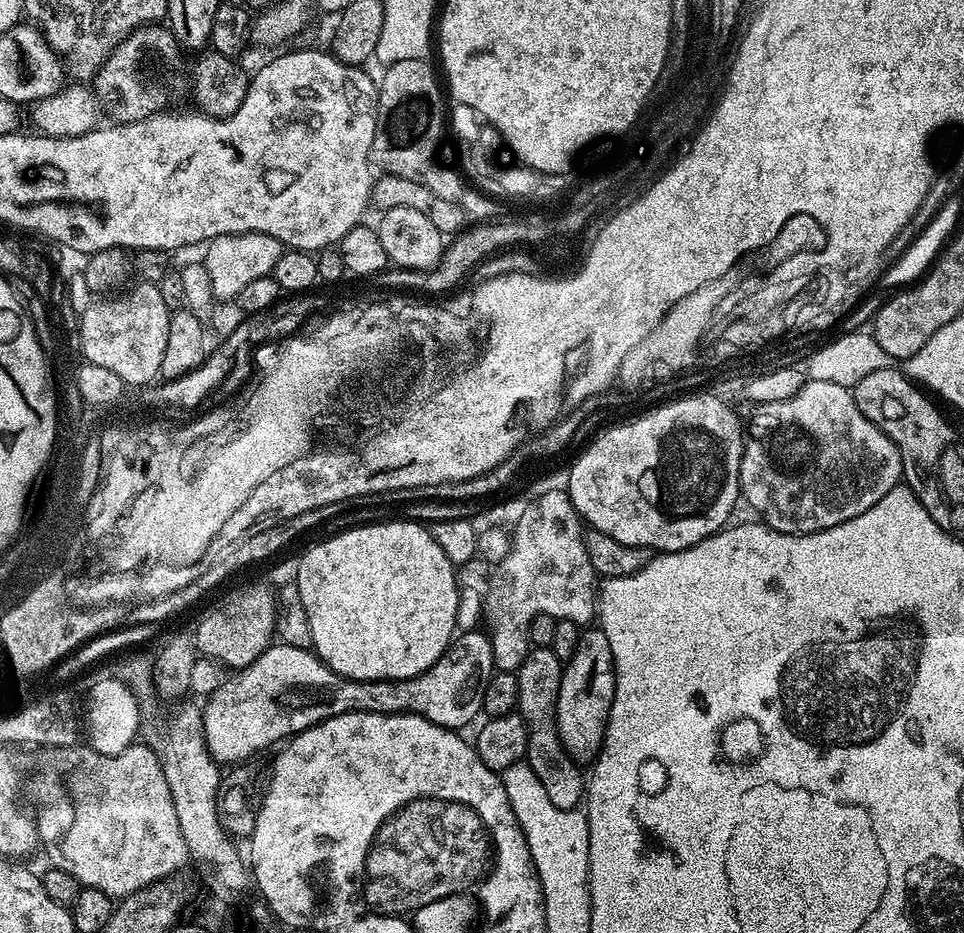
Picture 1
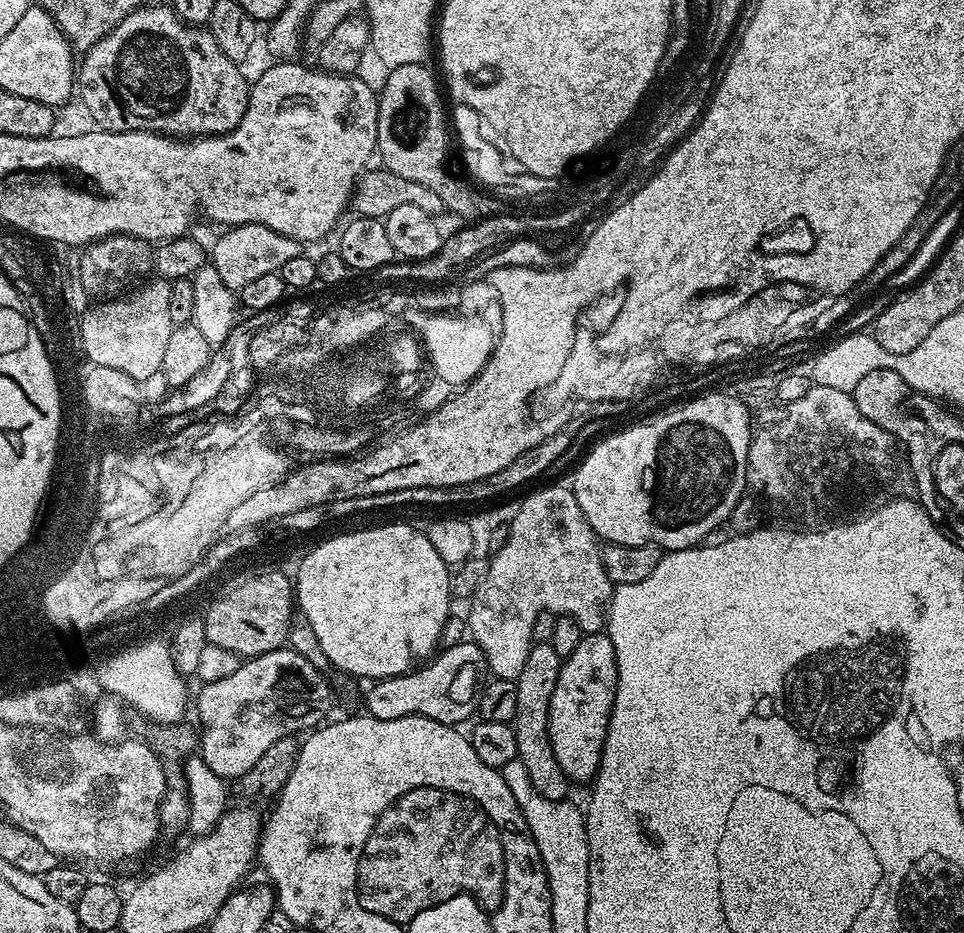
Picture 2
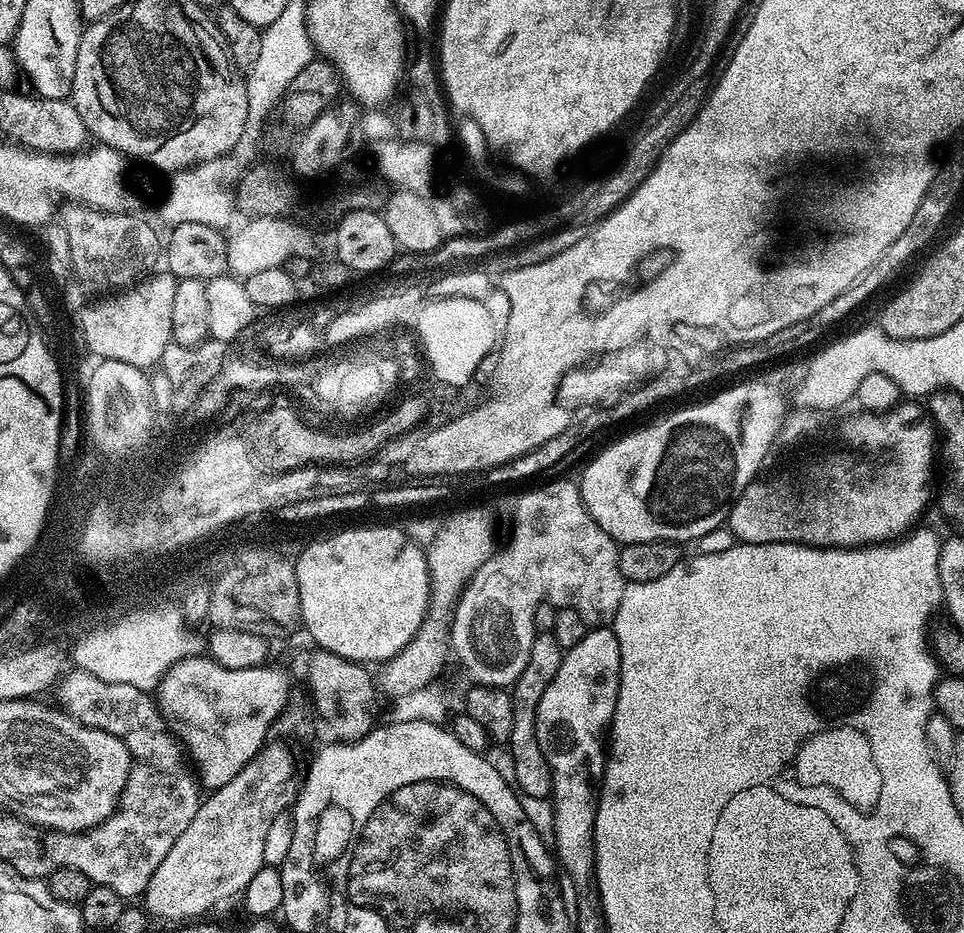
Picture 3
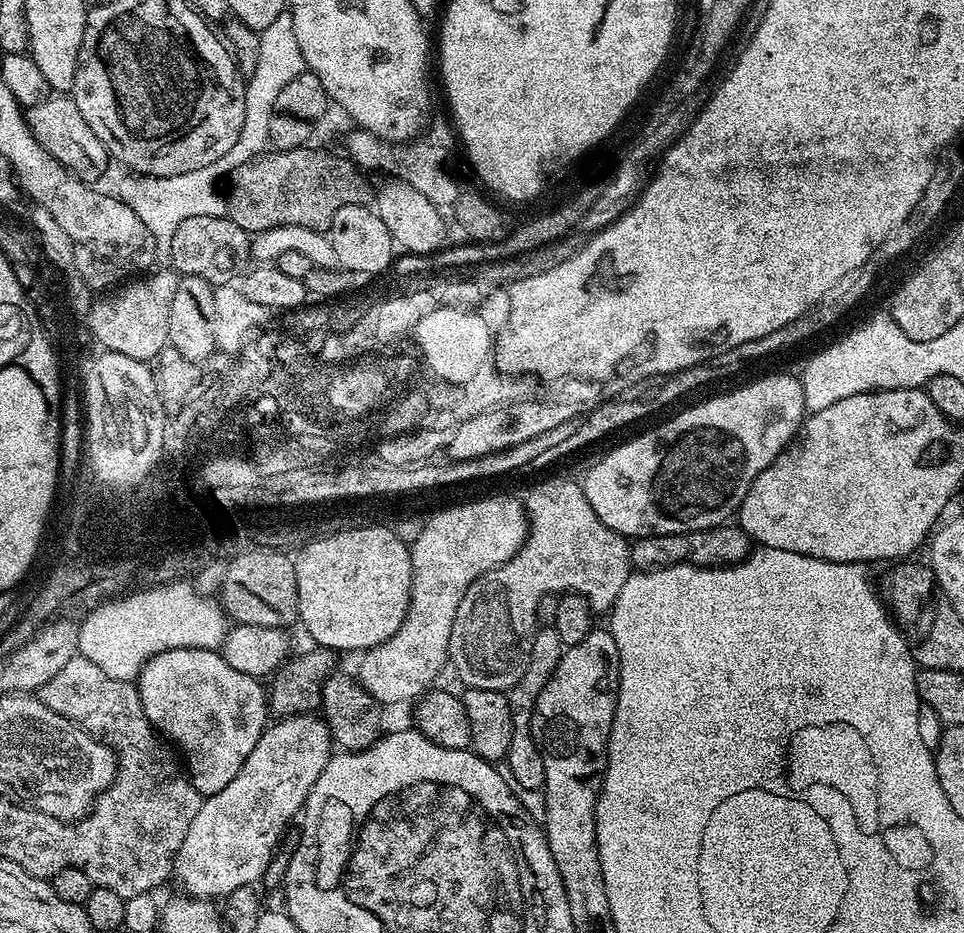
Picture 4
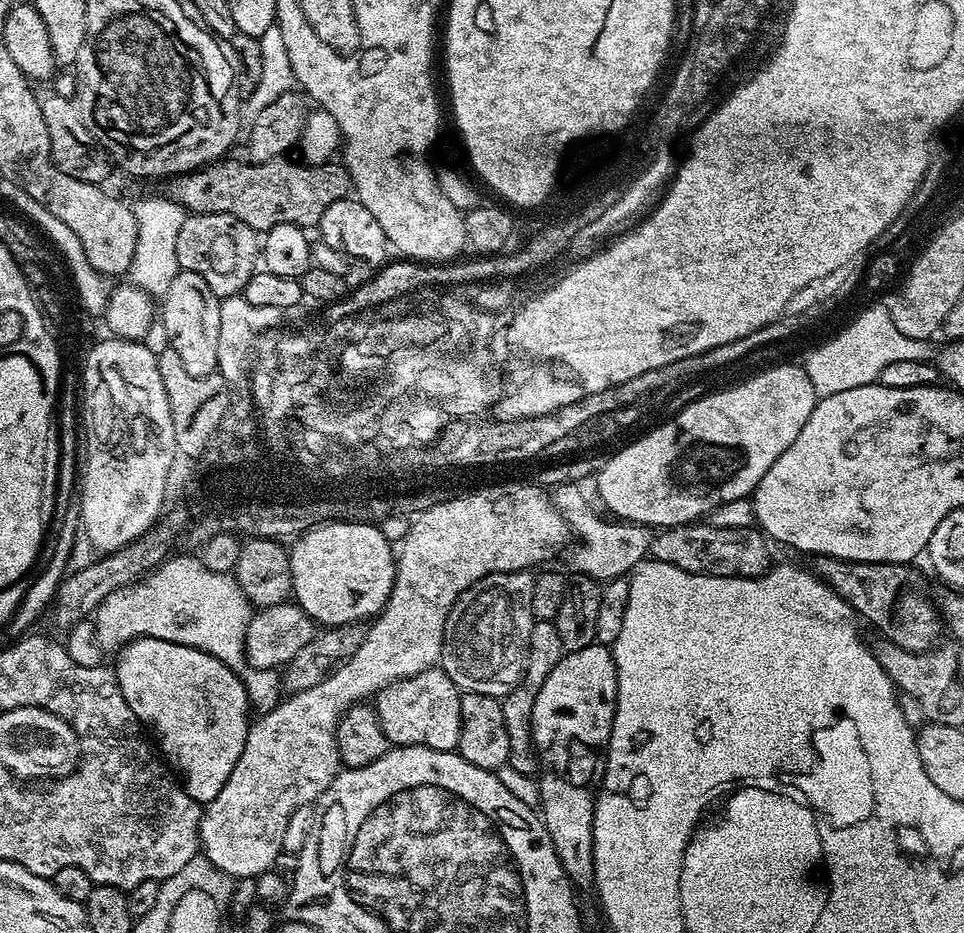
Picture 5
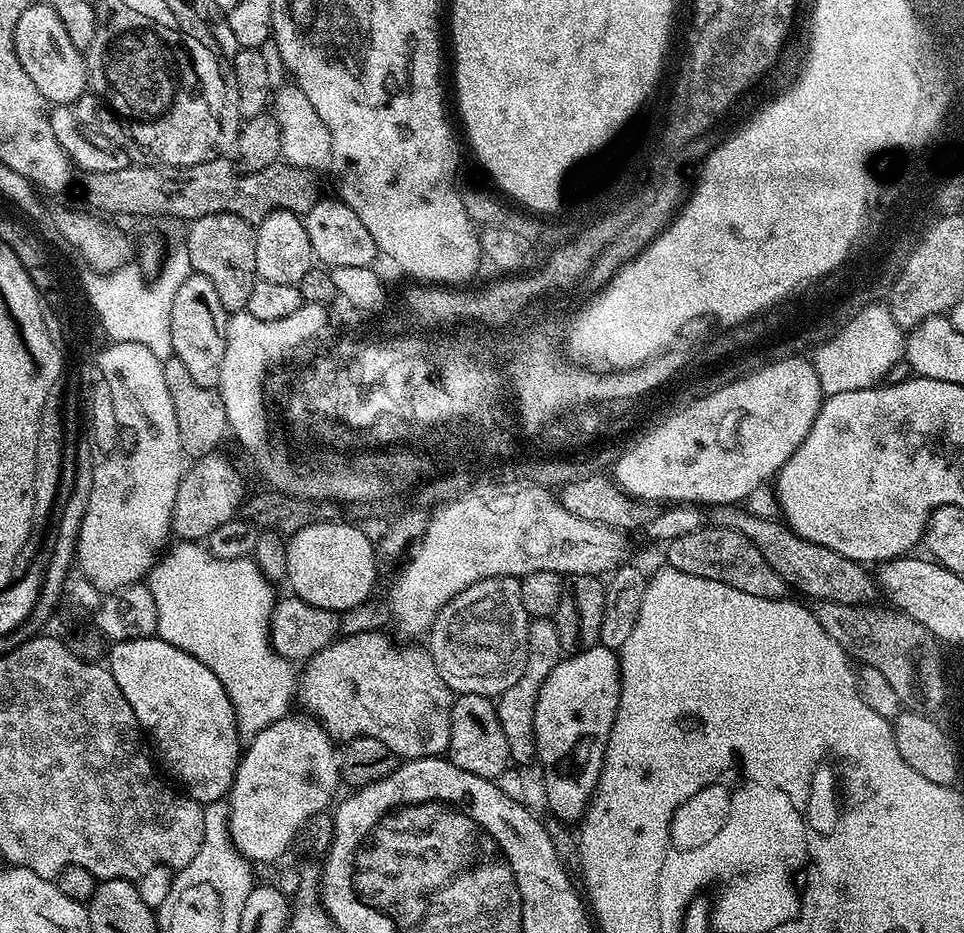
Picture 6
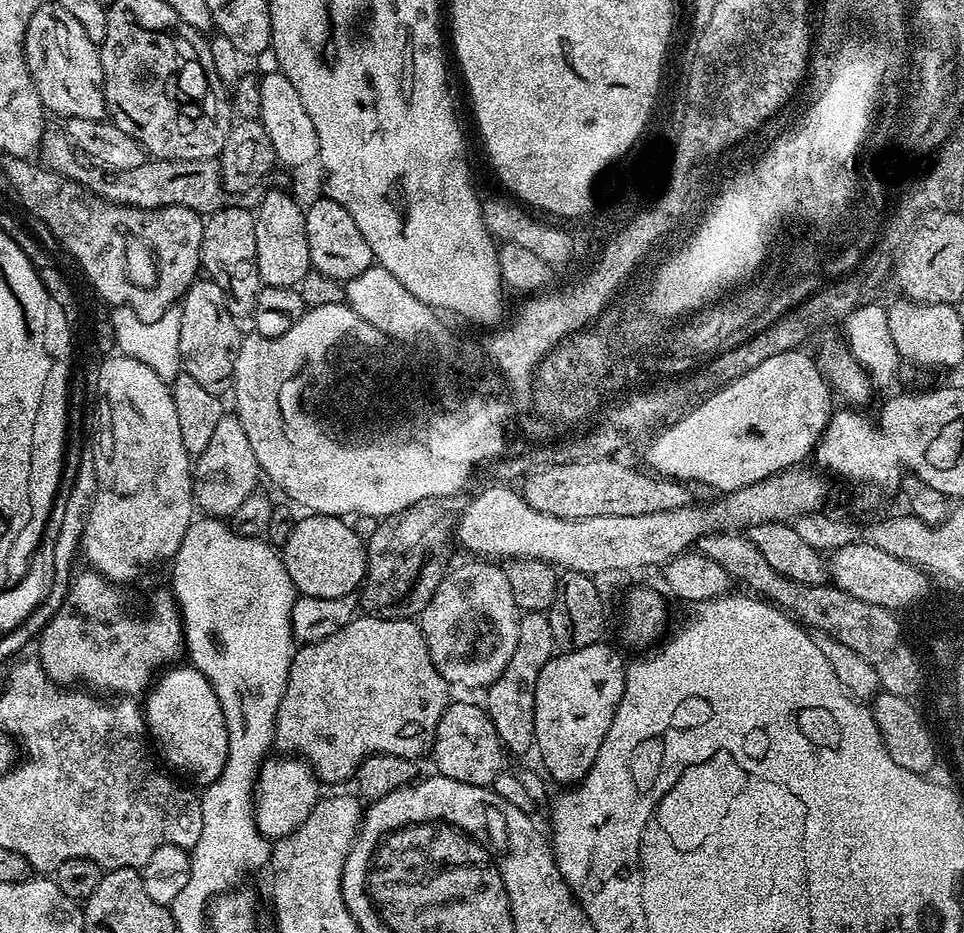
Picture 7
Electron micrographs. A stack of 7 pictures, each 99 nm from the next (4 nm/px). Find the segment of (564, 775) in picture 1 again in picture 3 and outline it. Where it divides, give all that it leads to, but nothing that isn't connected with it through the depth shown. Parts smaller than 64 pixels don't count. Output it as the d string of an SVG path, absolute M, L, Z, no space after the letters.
M537 632L530 646L530 658L526 658L522 674L518 674L516 683L510 688L514 706L514 726L510 730L506 748L514 758L514 774L518 777L515 787L519 794L530 794L543 800L552 795L552 771L550 762L546 762L546 754L542 754L542 746L538 746L536 707L538 702L542 702L542 694L546 694L546 686L554 682L554 674L558 674L558 666L562 666L564 654L565 649L558 646L558 638L554 638L552 632Z

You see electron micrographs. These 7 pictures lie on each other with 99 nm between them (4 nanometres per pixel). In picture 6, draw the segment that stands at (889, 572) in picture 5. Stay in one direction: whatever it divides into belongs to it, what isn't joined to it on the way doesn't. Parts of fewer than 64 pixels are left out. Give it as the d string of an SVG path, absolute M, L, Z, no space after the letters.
M717 504L711 509L713 528L738 530L758 546L770 566L780 576L785 585L793 584L800 592L813 596L813 601L838 602L839 604L872 604L878 593L878 580L867 572L865 565L858 560L851 560L818 542L810 542L793 532L779 519L771 520L768 516L755 516L747 512L744 506L736 504Z

